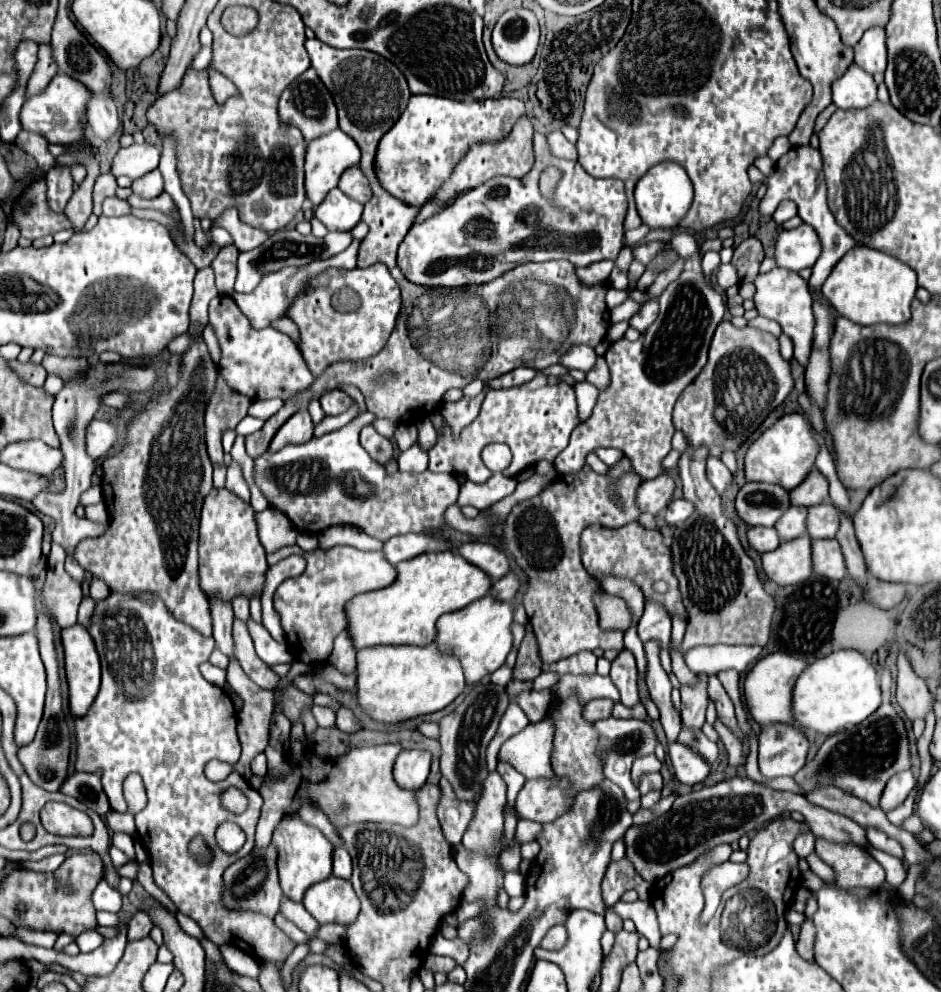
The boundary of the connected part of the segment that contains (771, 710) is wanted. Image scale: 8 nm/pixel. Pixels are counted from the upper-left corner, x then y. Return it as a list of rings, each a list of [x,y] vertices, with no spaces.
[[[772,653],[754,663],[754,667],[744,677],[744,701],[752,719],[760,725],[768,725],[774,721],[794,723],[792,719],[792,687],[800,671],[804,671],[806,661],[800,657],[792,657],[788,653]]]

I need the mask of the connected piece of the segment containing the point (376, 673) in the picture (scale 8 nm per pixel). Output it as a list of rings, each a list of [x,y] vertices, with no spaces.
[[[380,645],[360,649],[356,653],[356,695],[362,711],[380,723],[402,723],[420,715],[428,715],[450,705],[466,687],[460,661],[452,655],[442,655],[436,645],[410,647],[410,645]]]

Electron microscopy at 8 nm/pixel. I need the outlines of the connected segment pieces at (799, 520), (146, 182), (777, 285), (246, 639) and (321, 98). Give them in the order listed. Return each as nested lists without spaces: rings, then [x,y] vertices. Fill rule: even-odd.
[[[792,507],[780,521],[776,521],[776,533],[780,541],[792,541],[806,533],[806,507]]]
[[[158,169],[146,173],[144,177],[140,177],[140,179],[136,179],[132,183],[132,193],[134,195],[140,195],[144,199],[154,199],[162,191],[164,191],[164,181],[162,181],[162,175],[160,175]]]
[[[772,269],[768,273],[760,273],[754,279],[754,285],[756,285],[754,303],[756,303],[758,313],[780,323],[784,335],[788,335],[794,343],[794,359],[802,367],[806,367],[810,351],[812,351],[812,337],[814,337],[814,325],[816,325],[814,313],[812,313],[812,299],[810,299],[806,281],[798,273],[792,273],[786,269]]]
[[[234,619],[232,639],[236,641],[236,659],[240,661],[242,669],[246,671],[246,675],[254,683],[258,683],[262,689],[274,689],[278,685],[280,677],[256,655],[252,637],[250,637],[250,633],[246,629],[246,623]]]
[[[308,69],[304,71],[298,79],[294,79],[282,93],[280,97],[280,107],[278,107],[278,117],[284,121],[284,125],[294,125],[300,129],[304,135],[304,141],[314,141],[316,137],[322,137],[324,133],[330,133],[332,129],[338,127],[338,115],[336,115],[336,105],[332,101],[332,95],[320,81],[320,77]]]

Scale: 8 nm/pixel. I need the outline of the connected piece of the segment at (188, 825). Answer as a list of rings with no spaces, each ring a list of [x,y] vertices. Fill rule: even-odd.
[[[110,593],[106,599],[96,601],[94,613],[90,617],[88,633],[92,635],[96,643],[96,651],[100,655],[102,665],[102,685],[98,691],[98,697],[94,699],[92,707],[84,717],[76,719],[76,771],[86,773],[98,773],[104,793],[108,795],[110,807],[118,813],[126,813],[128,805],[122,795],[122,783],[126,775],[140,773],[146,785],[148,793],[148,805],[136,813],[136,829],[138,837],[144,843],[150,865],[154,871],[154,883],[172,899],[178,911],[192,917],[202,933],[214,941],[216,945],[236,945],[244,953],[252,955],[256,961],[272,961],[272,965],[284,965],[286,957],[294,951],[296,943],[288,939],[276,925],[274,919],[264,917],[264,913],[252,913],[252,911],[234,911],[228,909],[222,903],[222,891],[224,891],[224,869],[234,863],[236,859],[244,857],[254,847],[254,829],[260,817],[262,809],[262,797],[256,789],[246,783],[242,775],[232,771],[224,781],[212,783],[204,775],[204,765],[212,759],[226,761],[234,765],[240,759],[240,741],[236,735],[236,709],[228,693],[224,689],[208,683],[200,673],[200,663],[208,661],[210,653],[214,651],[212,637],[204,637],[202,633],[196,633],[190,625],[184,625],[184,621],[172,617],[168,613],[164,601],[154,595],[154,599],[146,599],[140,595],[124,595],[124,593]],[[228,787],[238,787],[248,797],[248,809],[242,815],[234,815],[226,811],[220,805],[220,795]],[[224,821],[238,823],[242,831],[246,833],[246,843],[236,853],[226,853],[216,843],[216,829]],[[196,835],[202,835],[208,843],[208,847],[214,853],[214,861],[208,865],[198,863],[188,853],[188,841]]]

